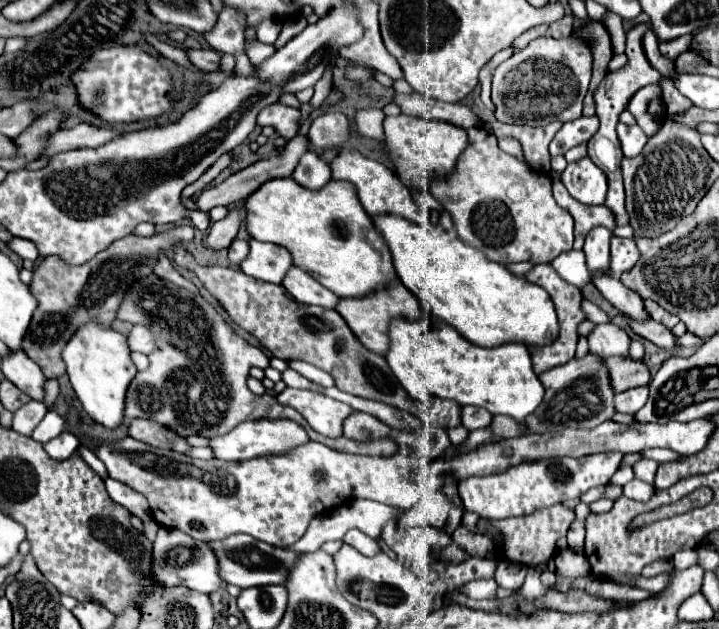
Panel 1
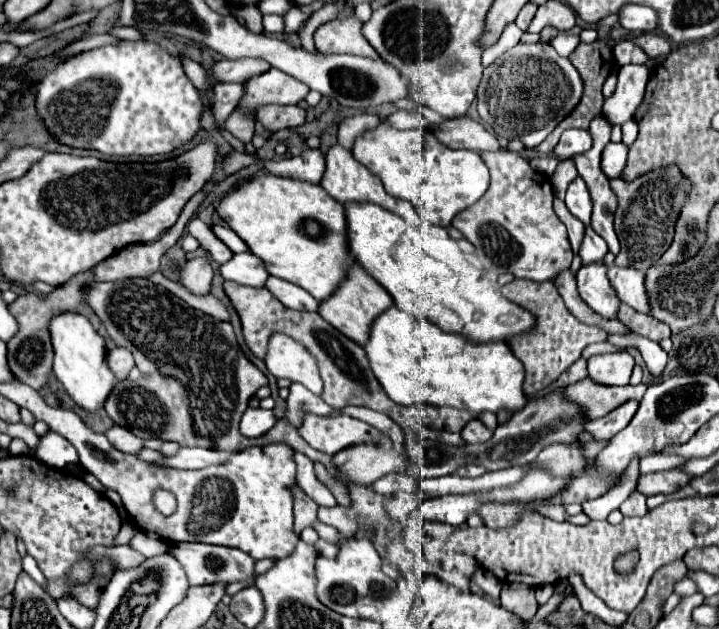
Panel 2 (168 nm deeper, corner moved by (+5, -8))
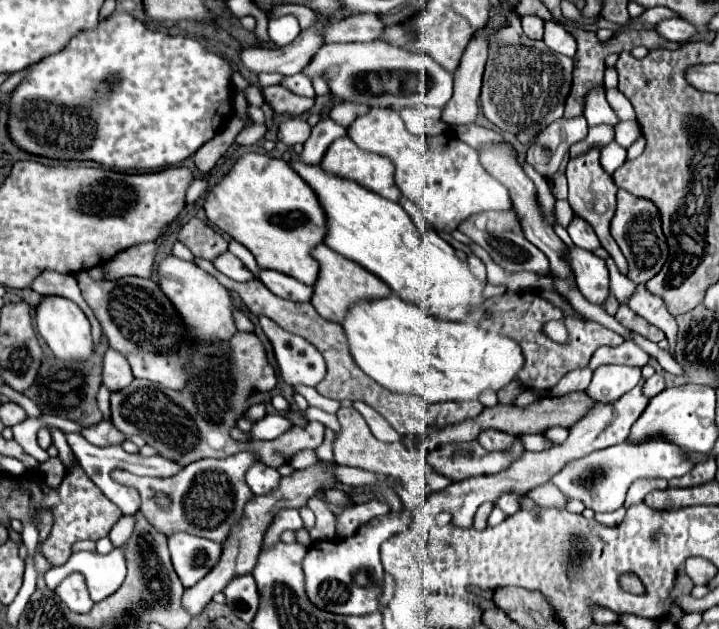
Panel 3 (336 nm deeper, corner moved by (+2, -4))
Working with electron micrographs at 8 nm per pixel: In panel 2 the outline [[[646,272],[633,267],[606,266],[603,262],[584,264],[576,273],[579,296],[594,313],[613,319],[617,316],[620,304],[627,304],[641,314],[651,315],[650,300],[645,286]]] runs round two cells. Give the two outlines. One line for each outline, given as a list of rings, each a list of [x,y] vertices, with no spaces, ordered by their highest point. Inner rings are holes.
[[[603,262],[584,264],[576,273],[579,296],[594,313],[613,319],[620,301],[607,276],[608,266]]]
[[[613,264],[608,266],[607,276],[620,304],[627,304],[641,314],[652,314],[645,286],[646,272]]]

